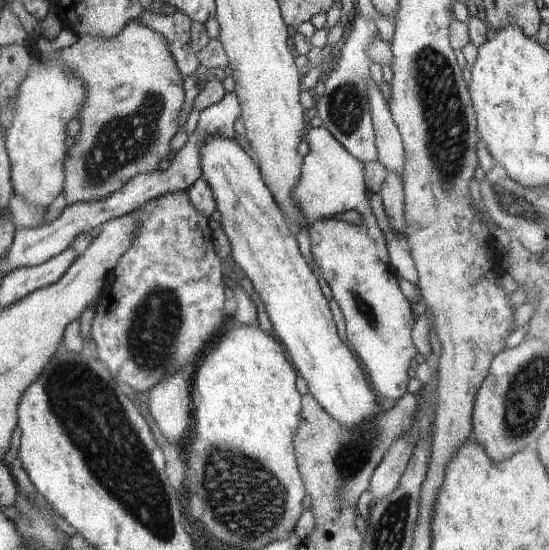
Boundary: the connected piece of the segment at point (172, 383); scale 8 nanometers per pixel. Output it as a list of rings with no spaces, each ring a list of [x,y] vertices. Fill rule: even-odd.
[[[175,371],[155,385],[148,397],[148,410],[163,437],[171,446],[179,446],[184,436],[191,431],[188,373]]]

